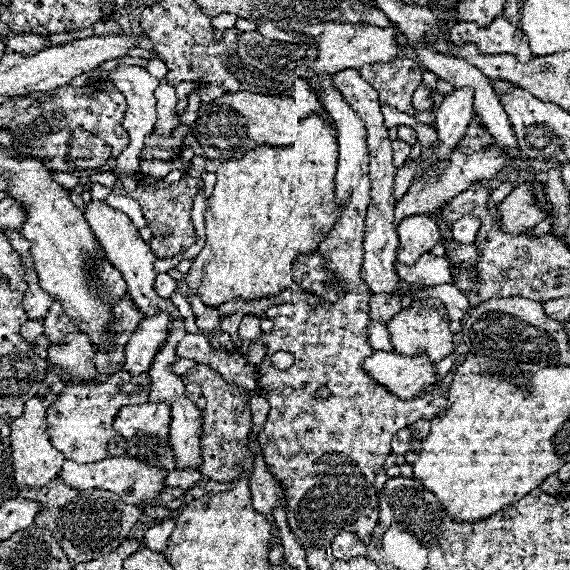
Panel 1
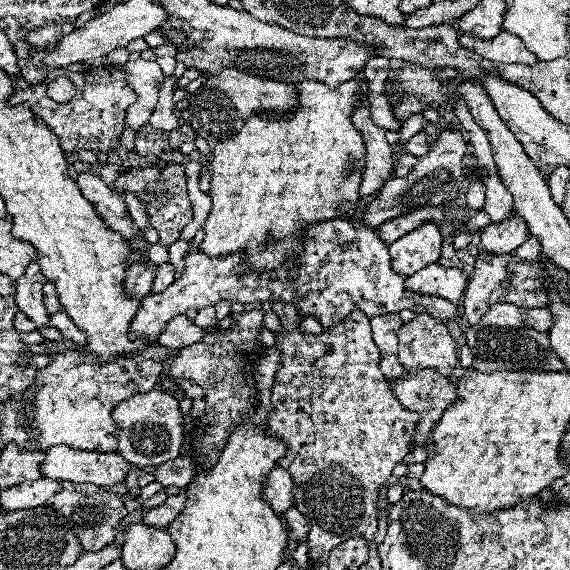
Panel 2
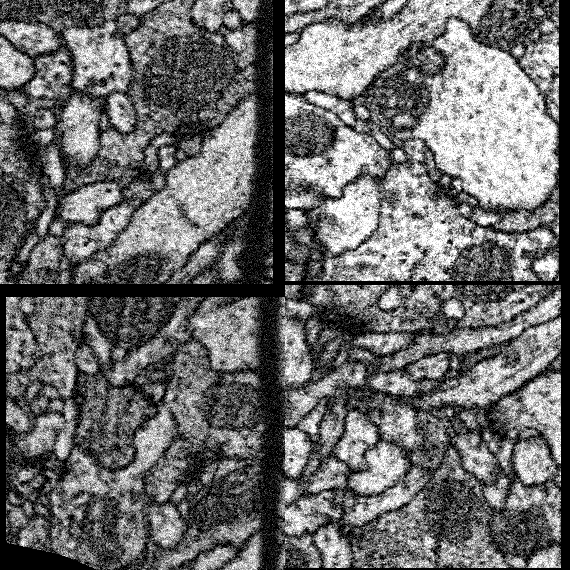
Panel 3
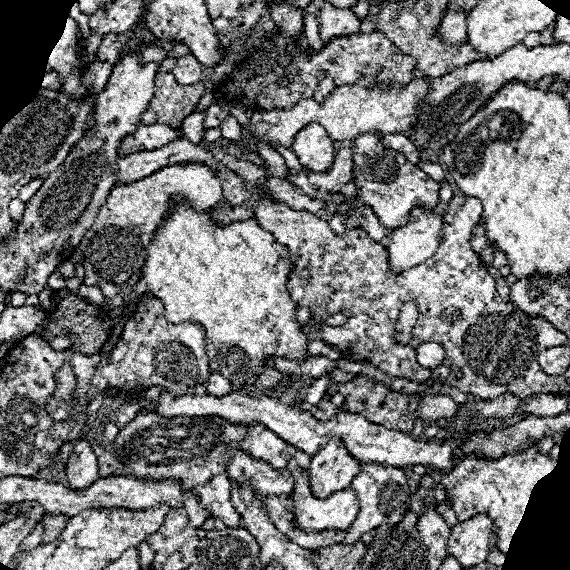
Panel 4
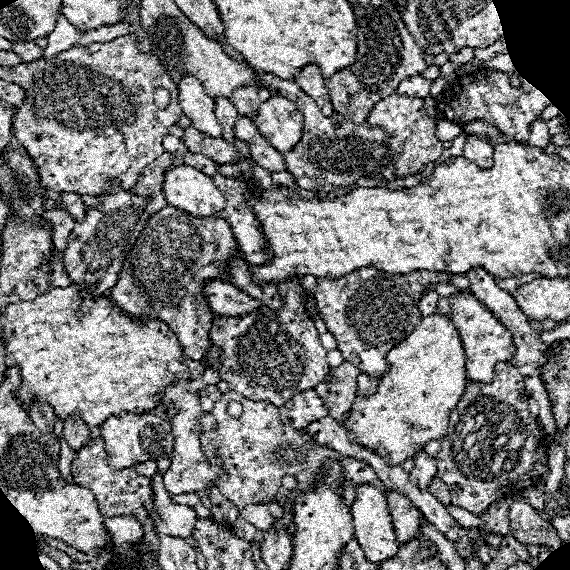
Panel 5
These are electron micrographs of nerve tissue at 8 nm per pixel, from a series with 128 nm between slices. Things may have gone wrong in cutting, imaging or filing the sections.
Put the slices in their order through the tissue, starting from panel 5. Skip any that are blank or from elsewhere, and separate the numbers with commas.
5, 2, 1, 4, 3

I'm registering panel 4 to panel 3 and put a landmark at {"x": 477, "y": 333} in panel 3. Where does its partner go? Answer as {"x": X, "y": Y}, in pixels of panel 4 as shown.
{"x": 470, "y": 403}

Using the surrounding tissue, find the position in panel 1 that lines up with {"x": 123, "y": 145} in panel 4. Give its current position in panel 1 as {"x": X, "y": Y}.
{"x": 332, "y": 65}

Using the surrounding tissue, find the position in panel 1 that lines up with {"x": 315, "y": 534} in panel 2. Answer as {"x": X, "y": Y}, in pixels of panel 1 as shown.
{"x": 316, "y": 546}

